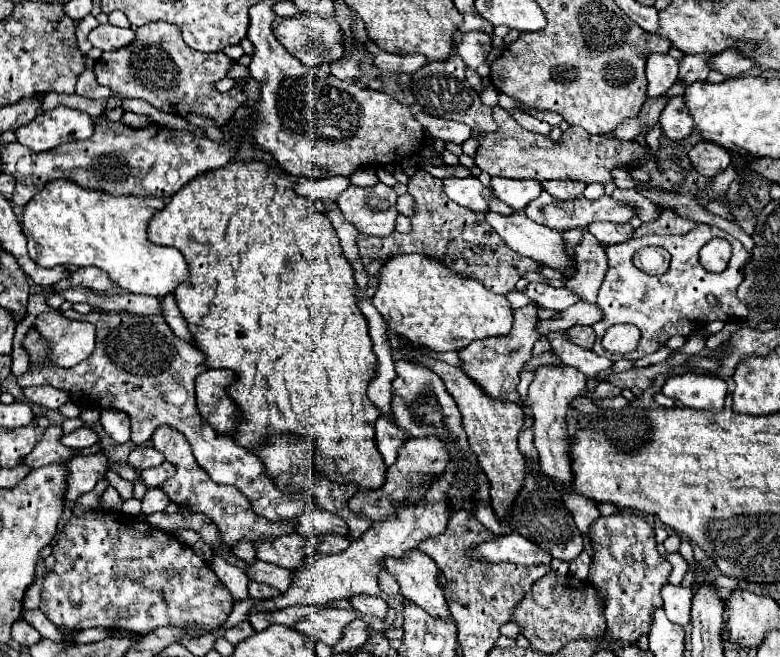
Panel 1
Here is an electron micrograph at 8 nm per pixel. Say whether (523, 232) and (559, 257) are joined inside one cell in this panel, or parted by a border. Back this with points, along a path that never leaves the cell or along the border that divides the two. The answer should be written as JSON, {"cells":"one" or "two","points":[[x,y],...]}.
{"cells":"one","points":[[538,248]]}

